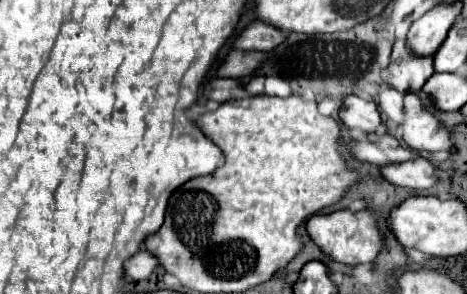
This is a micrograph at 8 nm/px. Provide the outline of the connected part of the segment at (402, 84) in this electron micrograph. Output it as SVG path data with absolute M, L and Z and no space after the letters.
M397 39L393 43L393 53L391 53L391 63L389 63L389 83L393 89L401 93L419 93L425 81L435 73L433 69L433 57L421 57L415 55L405 39Z

